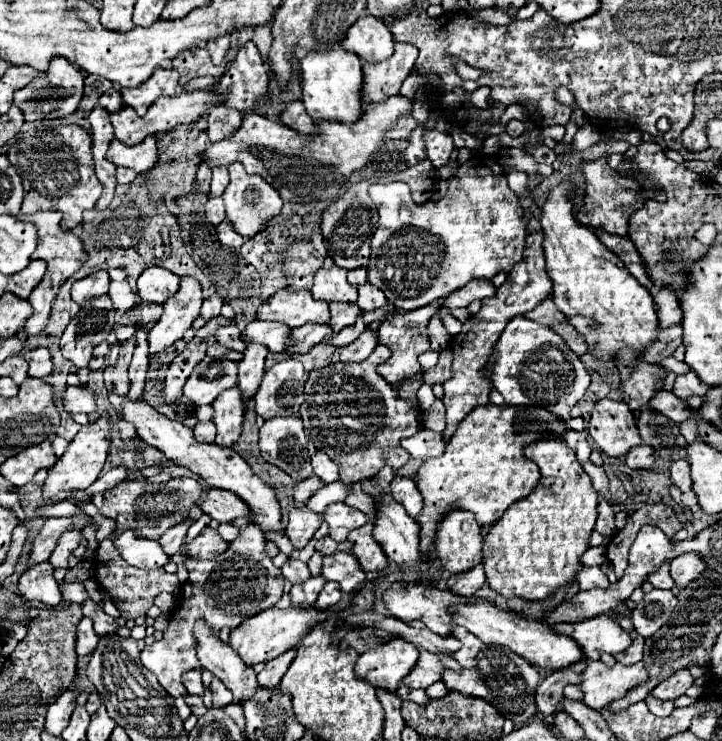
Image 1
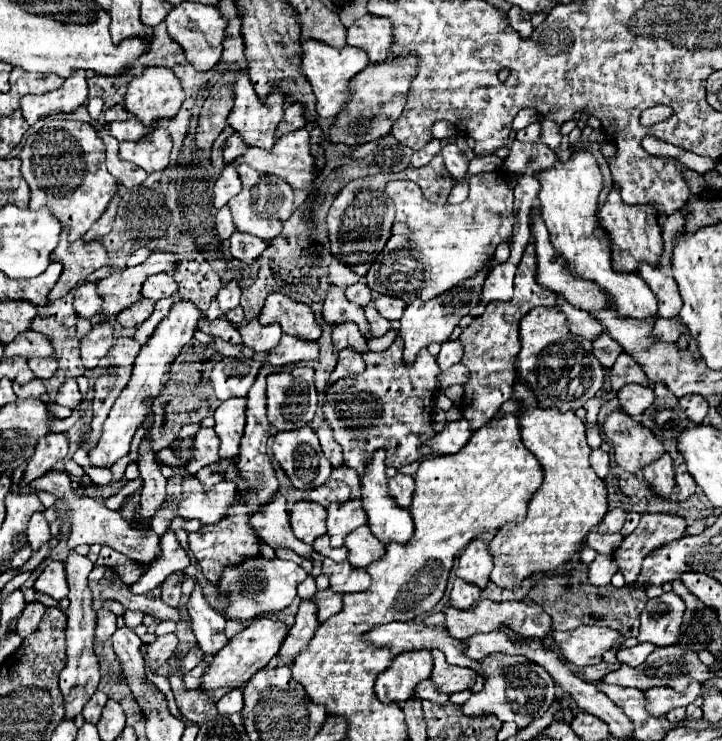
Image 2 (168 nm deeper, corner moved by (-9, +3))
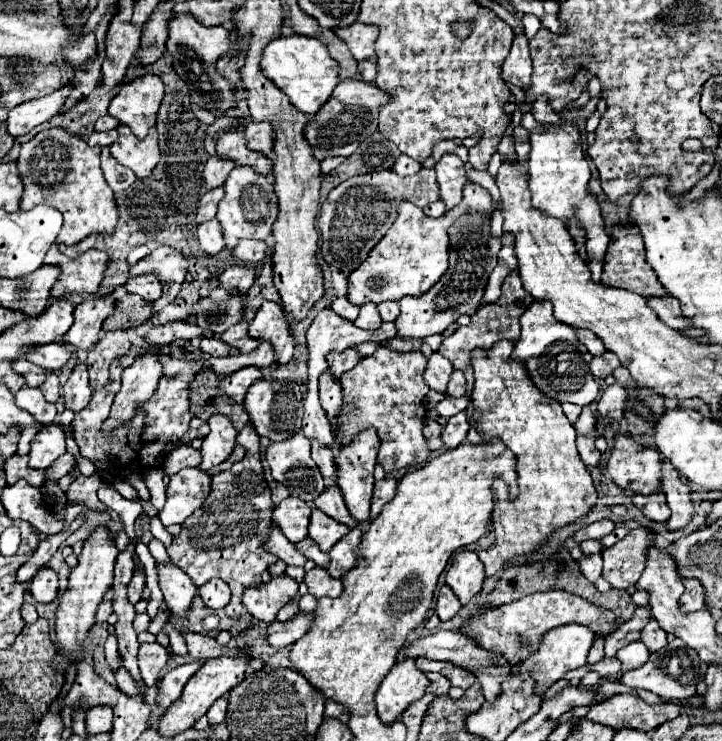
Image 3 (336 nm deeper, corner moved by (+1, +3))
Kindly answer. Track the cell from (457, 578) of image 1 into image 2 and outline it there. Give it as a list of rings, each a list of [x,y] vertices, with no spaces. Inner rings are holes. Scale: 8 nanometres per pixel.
[[[455,578],[453,582],[453,590],[451,590],[451,598],[449,604],[457,610],[469,610],[481,596],[481,590],[463,582],[461,578]]]

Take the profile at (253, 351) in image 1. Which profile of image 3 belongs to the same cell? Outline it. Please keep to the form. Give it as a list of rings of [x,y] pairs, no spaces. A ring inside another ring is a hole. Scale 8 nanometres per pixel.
[[[245,424],[245,428],[237,434],[235,442],[245,448],[243,460],[235,462],[229,470],[211,476],[211,494],[205,500],[205,506],[197,510],[191,518],[185,520],[179,536],[173,538],[173,544],[167,548],[167,554],[175,566],[181,566],[185,574],[193,578],[195,586],[203,586],[211,578],[221,578],[231,588],[231,602],[221,610],[211,610],[203,604],[203,600],[193,600],[193,610],[187,616],[169,616],[169,622],[177,630],[191,630],[205,636],[217,636],[221,630],[229,630],[233,636],[243,632],[251,624],[251,616],[241,616],[243,604],[241,594],[247,586],[261,584],[261,574],[267,570],[277,558],[267,554],[263,544],[267,540],[267,530],[271,526],[273,502],[271,490],[263,476],[263,466],[259,460],[259,434]],[[207,616],[217,616],[219,624],[215,630],[205,628],[203,620]]]

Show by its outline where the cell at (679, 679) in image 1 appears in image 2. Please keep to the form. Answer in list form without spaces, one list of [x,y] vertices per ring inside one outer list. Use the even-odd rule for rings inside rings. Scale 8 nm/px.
[[[693,682],[683,694],[679,694],[675,690],[667,690],[667,688],[647,688],[643,692],[643,696],[647,700],[647,712],[655,718],[661,718],[677,706],[689,706],[691,702],[695,702],[695,698],[699,696],[699,690],[701,690],[701,686],[697,682]]]

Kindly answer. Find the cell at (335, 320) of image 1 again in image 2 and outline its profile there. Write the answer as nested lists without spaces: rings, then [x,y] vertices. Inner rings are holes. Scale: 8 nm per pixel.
[[[351,322],[343,324],[343,326],[335,326],[333,334],[333,348],[345,350],[345,348],[353,348],[357,352],[367,352],[367,342],[363,342],[363,338],[359,338],[359,330],[355,330],[355,326],[351,326]]]

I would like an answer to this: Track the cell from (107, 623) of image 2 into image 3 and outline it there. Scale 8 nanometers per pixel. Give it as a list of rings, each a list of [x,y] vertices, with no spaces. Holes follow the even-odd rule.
[[[109,590],[109,592],[105,594],[105,598],[101,600],[99,608],[97,608],[97,614],[95,614],[95,622],[97,622],[97,624],[103,624],[103,622],[107,620],[107,616],[113,612],[113,610],[111,610],[111,600],[113,600],[113,592]]]

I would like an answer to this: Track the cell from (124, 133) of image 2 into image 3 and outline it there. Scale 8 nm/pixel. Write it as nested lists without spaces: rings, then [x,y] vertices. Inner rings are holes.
[[[117,128],[107,130],[107,132],[93,132],[89,136],[89,146],[111,146],[111,142],[117,138]]]

